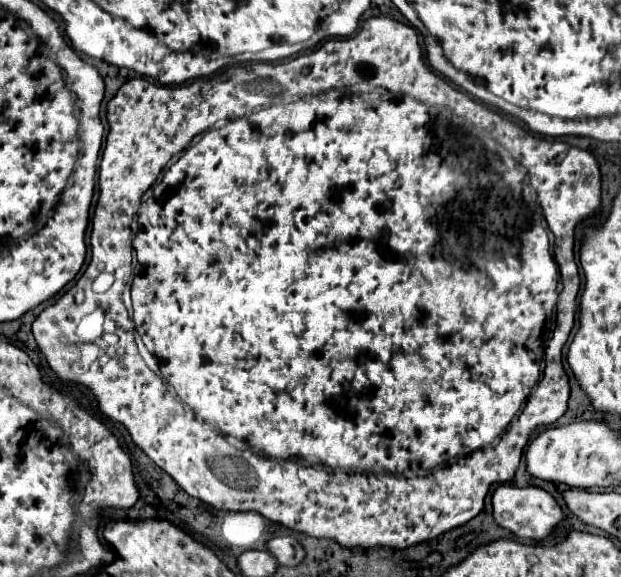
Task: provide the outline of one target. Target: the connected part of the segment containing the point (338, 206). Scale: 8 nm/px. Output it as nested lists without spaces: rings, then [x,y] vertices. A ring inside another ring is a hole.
[[[377,16],[377,18],[369,18],[369,20],[365,20],[365,22],[363,22],[363,26],[361,26],[361,28],[359,28],[359,30],[357,30],[357,34],[353,34],[353,36],[349,36],[349,38],[333,38],[333,40],[327,40],[327,42],[325,42],[325,44],[323,44],[323,46],[321,46],[321,48],[319,48],[319,50],[315,50],[315,52],[309,52],[309,54],[303,54],[303,56],[299,56],[299,58],[293,58],[293,60],[289,60],[289,62],[283,62],[283,64],[261,64],[261,62],[257,62],[257,64],[245,64],[245,66],[233,66],[233,68],[227,68],[227,70],[223,70],[223,72],[219,72],[219,74],[215,74],[215,76],[209,76],[209,78],[201,78],[201,80],[193,80],[193,82],[191,82],[191,84],[181,84],[181,86],[161,86],[161,84],[159,84],[159,86],[157,86],[157,82],[151,82],[151,80],[145,80],[145,78],[133,78],[133,80],[129,80],[129,82],[125,82],[125,84],[123,84],[123,86],[121,86],[121,88],[119,88],[119,90],[117,90],[117,94],[115,94],[115,96],[113,96],[113,98],[111,98],[111,100],[109,100],[109,102],[107,102],[107,122],[109,122],[109,134],[107,134],[107,148],[105,148],[105,152],[103,152],[103,153],[102,153],[102,156],[101,156],[101,161],[100,161],[100,164],[99,164],[99,169],[98,169],[98,175],[99,175],[99,176],[98,176],[98,187],[99,187],[99,193],[100,193],[100,194],[99,194],[99,200],[97,200],[97,208],[95,208],[95,212],[93,212],[93,230],[91,230],[91,262],[89,262],[89,266],[87,266],[87,270],[85,270],[85,274],[83,274],[83,276],[81,276],[81,278],[79,278],[79,280],[77,280],[77,284],[75,284],[75,288],[71,288],[71,290],[67,290],[67,292],[65,292],[65,294],[63,294],[63,296],[61,296],[61,298],[59,298],[59,300],[57,300],[57,302],[55,302],[55,304],[51,304],[51,306],[47,306],[47,308],[45,308],[45,310],[43,310],[43,312],[41,312],[41,314],[39,314],[39,316],[37,316],[37,318],[35,318],[35,322],[33,322],[33,336],[35,336],[35,340],[37,340],[37,346],[39,346],[39,350],[41,350],[41,352],[43,352],[43,354],[45,354],[45,358],[47,358],[47,362],[49,362],[49,366],[51,366],[51,370],[53,370],[53,372],[55,372],[55,374],[57,374],[57,378],[59,378],[59,380],[67,380],[67,382],[75,382],[75,384],[83,384],[83,386],[87,386],[87,388],[89,388],[89,390],[91,390],[91,392],[93,392],[93,396],[95,396],[95,400],[97,400],[97,404],[99,404],[99,410],[101,410],[101,412],[102,412],[102,413],[103,413],[103,414],[105,414],[105,416],[109,416],[109,418],[111,418],[111,420],[117,420],[117,422],[121,422],[121,424],[123,424],[123,426],[125,426],[125,428],[127,428],[127,430],[129,430],[129,434],[131,434],[131,438],[133,438],[133,442],[135,442],[135,444],[137,444],[137,446],[139,446],[139,448],[141,448],[141,450],[143,450],[143,452],[145,452],[145,454],[147,454],[147,456],[149,456],[149,458],[151,458],[151,460],[153,460],[153,462],[155,462],[155,464],[157,464],[157,466],[159,466],[159,468],[163,468],[163,470],[165,470],[165,472],[169,472],[169,476],[171,476],[171,478],[173,478],[173,480],[175,480],[175,482],[177,482],[177,484],[179,484],[179,486],[181,486],[181,488],[183,488],[183,490],[185,490],[185,492],[187,492],[187,494],[189,494],[189,495],[190,495],[190,496],[195,496],[195,498],[199,498],[199,500],[203,500],[203,502],[207,502],[207,504],[209,504],[209,506],[213,506],[213,508],[217,508],[217,510],[231,510],[231,506],[233,506],[233,512],[259,512],[259,514],[261,514],[261,516],[265,516],[265,518],[267,518],[267,520],[270,520],[270,521],[271,521],[271,522],[276,522],[276,523],[279,523],[279,524],[280,524],[280,525],[283,525],[283,526],[285,526],[285,527],[287,527],[287,528],[289,528],[289,530],[297,530],[297,532],[303,532],[303,534],[307,534],[307,536],[313,536],[313,538],[329,538],[329,540],[335,540],[335,542],[337,542],[337,544],[339,544],[339,546],[345,546],[345,548],[373,548],[373,546],[387,546],[387,548],[393,548],[393,550],[405,550],[405,548],[409,548],[409,546],[417,546],[417,544],[421,544],[421,542],[429,542],[429,540],[433,540],[433,538],[437,538],[437,536],[441,536],[441,534],[445,534],[445,532],[449,532],[449,530],[453,530],[453,528],[457,528],[457,526],[461,526],[461,524],[465,524],[465,522],[469,522],[469,520],[471,520],[471,518],[473,518],[473,516],[477,516],[477,514],[479,514],[479,512],[481,512],[481,510],[483,510],[483,500],[485,500],[485,496],[487,496],[487,492],[489,492],[489,488],[491,488],[491,484],[495,484],[495,482],[509,482],[509,480],[513,480],[513,476],[515,476],[515,472],[517,472],[517,468],[519,468],[519,462],[521,462],[521,456],[523,456],[523,448],[525,448],[525,446],[527,446],[527,440],[529,440],[529,436],[531,436],[531,434],[533,434],[533,430],[537,430],[537,428],[541,428],[541,426],[551,426],[551,424],[555,424],[555,422],[557,422],[557,420],[559,420],[559,418],[561,418],[561,416],[563,416],[563,414],[565,414],[565,410],[567,410],[567,400],[569,400],[569,380],[567,380],[567,374],[565,374],[565,370],[563,370],[563,362],[561,362],[561,360],[563,360],[563,346],[565,346],[565,342],[567,342],[567,338],[569,338],[569,332],[571,332],[571,328],[573,328],[573,326],[574,326],[574,318],[576,318],[576,315],[577,315],[577,310],[578,310],[578,305],[577,305],[577,301],[576,301],[576,298],[577,298],[577,292],[579,292],[579,284],[581,284],[581,280],[579,280],[579,268],[577,268],[577,264],[575,264],[575,252],[574,252],[574,249],[573,249],[573,248],[574,248],[574,246],[575,246],[575,226],[577,226],[577,224],[579,224],[579,222],[581,222],[581,220],[583,220],[583,218],[587,218],[587,216],[591,216],[591,214],[593,214],[593,212],[597,212],[597,210],[599,210],[599,206],[601,206],[601,174],[599,174],[599,164],[597,164],[597,160],[595,160],[595,158],[593,158],[593,156],[591,156],[591,154],[589,154],[589,152],[587,152],[587,150],[581,150],[581,148],[575,148],[575,146],[569,146],[569,144],[565,144],[565,142],[557,142],[557,140],[545,140],[545,138],[539,138],[539,136],[535,136],[535,134],[531,134],[531,132],[527,132],[527,130],[525,130],[525,128],[523,128],[523,126],[519,126],[519,124],[515,124],[515,122],[511,122],[511,120],[509,120],[509,118],[505,118],[505,116],[504,116],[504,115],[502,115],[502,114],[500,114],[500,113],[499,113],[499,112],[495,112],[495,110],[491,110],[491,108],[487,108],[487,106],[483,106],[483,104],[479,104],[479,102],[475,102],[475,100],[471,100],[471,98],[469,98],[469,96],[467,96],[467,94],[463,94],[463,92],[459,92],[459,90],[455,90],[455,88],[451,88],[451,86],[449,86],[449,84],[447,84],[447,82],[445,82],[445,80],[443,80],[443,78],[441,78],[441,76],[437,76],[437,74],[433,74],[433,70],[431,70],[431,68],[429,68],[429,66],[427,66],[427,64],[425,64],[425,62],[423,62],[423,54],[421,54],[421,48],[419,48],[419,42],[417,42],[417,32],[415,32],[415,30],[413,30],[413,28],[411,28],[411,26],[407,26],[407,24],[401,24],[401,22],[397,22],[397,20],[393,20],[393,18],[387,18],[387,16]],[[369,88],[371,88],[371,89],[372,89],[372,88],[373,88],[373,89],[374,89],[374,90],[375,90],[375,91],[379,91],[379,92],[381,92],[381,93],[387,93],[387,94],[379,94],[379,92],[371,92],[371,94],[368,94],[368,89],[369,89]],[[175,154],[179,154],[179,158],[175,158],[175,162],[173,162],[173,164],[171,164],[171,166],[169,166],[169,160],[171,160],[171,158],[173,158],[173,156],[175,156]],[[133,254],[135,254],[135,255],[136,255],[136,258],[137,258],[137,262],[139,262],[139,266],[141,266],[141,272],[139,272],[139,276],[132,276],[132,275],[133,275],[133,259],[136,259],[136,258],[135,258],[135,257],[134,257],[134,256],[133,256]],[[101,272],[111,272],[111,274],[113,274],[113,276],[115,276],[115,282],[113,282],[113,286],[111,286],[111,287],[110,287],[110,288],[109,288],[109,290],[108,290],[108,291],[106,291],[106,292],[105,292],[105,293],[101,293],[101,294],[100,294],[100,296],[99,296],[99,294],[93,294],[93,292],[91,292],[91,284],[93,284],[93,280],[95,280],[95,278],[97,278],[97,276],[99,276],[99,274],[101,274]],[[559,278],[561,278],[561,279],[562,279],[562,283],[563,283],[563,290],[562,290],[562,291],[561,291],[561,292],[560,292],[560,294],[559,294],[559,293],[558,293],[558,291],[557,291],[557,284],[558,284],[558,282],[559,282]],[[77,292],[83,292],[83,302],[77,302],[77,298],[75,298],[75,296],[77,296]],[[555,304],[557,304],[557,305],[556,305],[556,310],[557,310],[557,311],[556,311],[556,312],[557,312],[557,313],[556,313],[556,314],[557,314],[557,315],[555,315],[555,322],[556,322],[556,326],[555,326],[555,329],[554,329],[554,330],[553,330],[553,338],[551,338],[551,339],[550,339],[550,340],[549,340],[549,341],[548,341],[548,342],[547,342],[547,344],[546,344],[546,347],[545,347],[545,355],[544,355],[544,361],[545,361],[545,362],[544,362],[544,365],[545,365],[545,367],[544,367],[544,369],[543,369],[543,378],[541,378],[541,382],[539,382],[539,384],[537,384],[537,380],[539,380],[539,362],[541,362],[541,360],[543,360],[543,332],[545,332],[545,324],[547,324],[547,322],[549,322],[549,318],[551,318],[551,314],[553,314],[553,308],[555,308]],[[97,308],[101,308],[101,310],[103,310],[103,314],[105,314],[105,316],[103,316],[103,336],[101,336],[101,340],[99,340],[99,342],[93,342],[93,344],[81,344],[81,342],[79,342],[79,340],[77,340],[77,334],[75,334],[75,332],[77,332],[77,326],[78,326],[78,324],[79,324],[79,320],[80,320],[80,322],[81,322],[81,320],[83,320],[83,318],[85,318],[85,316],[89,316],[89,314],[91,314],[91,312],[95,312],[95,310],[97,310]],[[525,400],[527,400],[527,404],[525,404],[525,408],[523,408],[523,412],[521,412],[521,414],[519,414],[519,416],[517,416],[517,418],[515,418],[515,420],[513,420],[513,416],[515,416],[515,414],[517,414],[517,412],[519,412],[519,408],[521,408],[521,404],[523,404],[523,402],[525,402]]]

